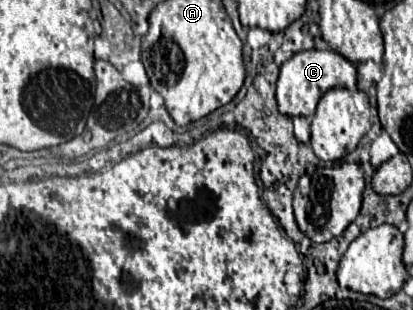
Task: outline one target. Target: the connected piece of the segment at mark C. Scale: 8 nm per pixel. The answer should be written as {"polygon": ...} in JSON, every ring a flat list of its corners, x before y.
{"polygon":[[332,49,300,51,294,57,290,57,280,69,278,87,276,87,278,111,288,117,298,117,298,115,312,117,320,97,334,87,346,87,346,89,356,87,356,65]]}

